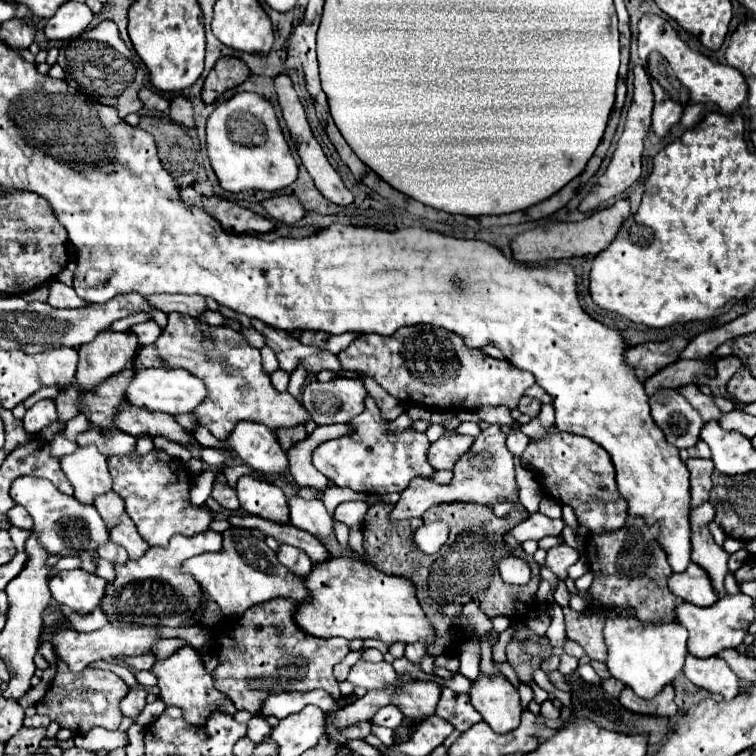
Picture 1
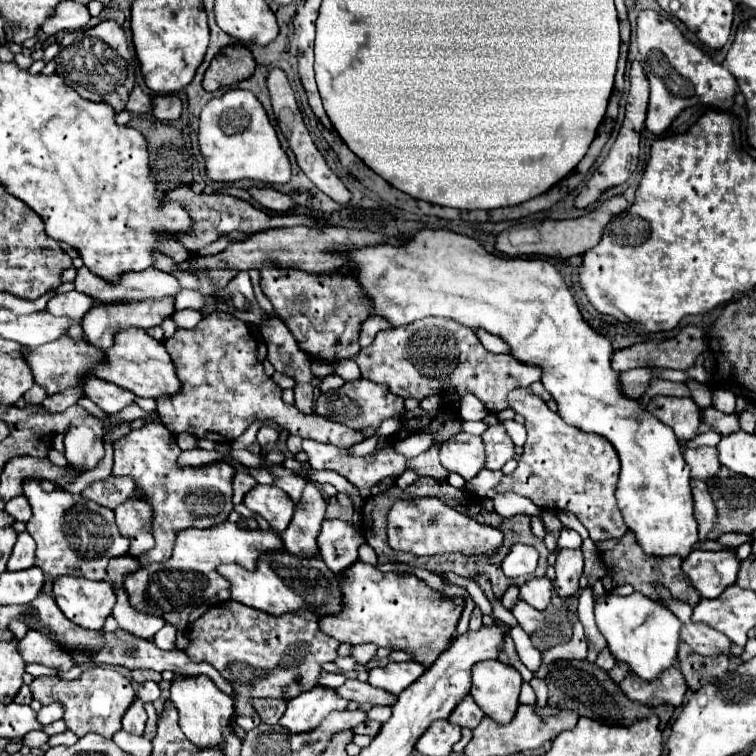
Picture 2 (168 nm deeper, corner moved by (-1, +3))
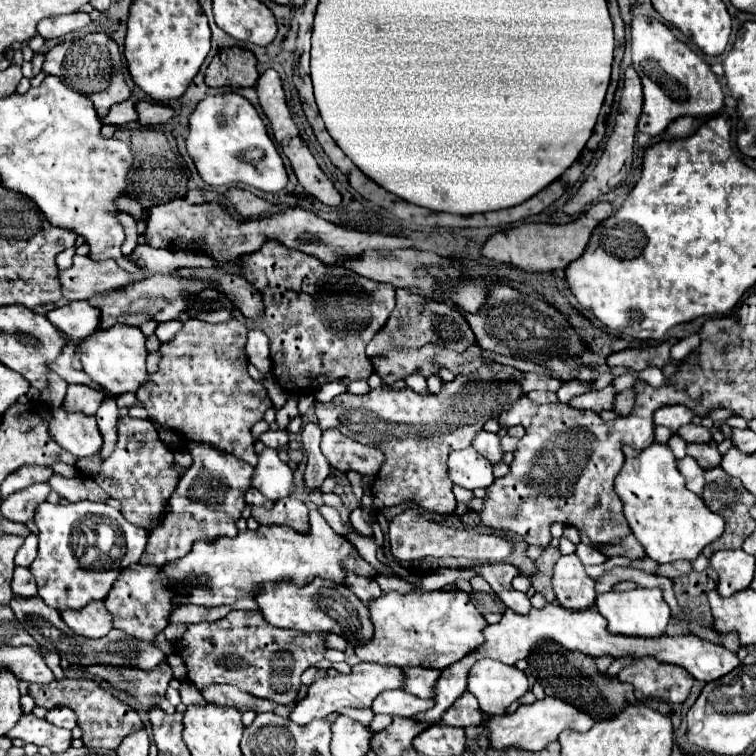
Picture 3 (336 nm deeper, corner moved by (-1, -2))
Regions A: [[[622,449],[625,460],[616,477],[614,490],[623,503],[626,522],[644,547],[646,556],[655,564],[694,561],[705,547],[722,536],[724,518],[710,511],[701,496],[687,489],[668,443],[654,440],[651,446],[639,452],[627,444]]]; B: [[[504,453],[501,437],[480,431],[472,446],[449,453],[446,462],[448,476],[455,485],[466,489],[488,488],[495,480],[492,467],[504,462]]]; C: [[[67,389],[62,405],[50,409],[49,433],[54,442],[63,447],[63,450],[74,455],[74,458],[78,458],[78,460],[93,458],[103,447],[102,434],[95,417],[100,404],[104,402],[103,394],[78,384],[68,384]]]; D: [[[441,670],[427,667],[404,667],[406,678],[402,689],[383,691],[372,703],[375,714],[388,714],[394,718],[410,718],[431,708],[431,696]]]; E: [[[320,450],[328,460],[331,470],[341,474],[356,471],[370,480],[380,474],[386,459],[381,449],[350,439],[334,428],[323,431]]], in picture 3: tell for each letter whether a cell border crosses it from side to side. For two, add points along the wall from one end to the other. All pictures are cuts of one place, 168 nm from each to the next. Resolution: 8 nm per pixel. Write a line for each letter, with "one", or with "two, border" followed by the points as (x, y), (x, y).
A: one
B: two, border (472, 446), (483, 456), (492, 466)
C: two, border (59, 407), (69, 411), (81, 411), (94, 416)
D: two, border (401, 689), (420, 698), (430, 698)
E: one

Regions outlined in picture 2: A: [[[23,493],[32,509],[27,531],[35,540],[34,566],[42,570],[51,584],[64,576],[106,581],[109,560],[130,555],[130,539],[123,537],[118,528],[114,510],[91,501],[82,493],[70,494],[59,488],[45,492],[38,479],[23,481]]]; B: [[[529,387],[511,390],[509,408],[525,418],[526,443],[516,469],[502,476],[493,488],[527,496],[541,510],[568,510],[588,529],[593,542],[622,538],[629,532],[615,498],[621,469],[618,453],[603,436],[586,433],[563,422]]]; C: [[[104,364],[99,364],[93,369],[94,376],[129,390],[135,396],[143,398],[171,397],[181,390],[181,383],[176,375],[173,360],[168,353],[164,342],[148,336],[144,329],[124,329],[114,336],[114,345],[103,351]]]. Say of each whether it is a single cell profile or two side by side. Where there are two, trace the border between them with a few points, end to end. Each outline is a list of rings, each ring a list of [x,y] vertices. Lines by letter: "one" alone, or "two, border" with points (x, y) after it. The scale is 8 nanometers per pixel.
A: one
B: one
C: one

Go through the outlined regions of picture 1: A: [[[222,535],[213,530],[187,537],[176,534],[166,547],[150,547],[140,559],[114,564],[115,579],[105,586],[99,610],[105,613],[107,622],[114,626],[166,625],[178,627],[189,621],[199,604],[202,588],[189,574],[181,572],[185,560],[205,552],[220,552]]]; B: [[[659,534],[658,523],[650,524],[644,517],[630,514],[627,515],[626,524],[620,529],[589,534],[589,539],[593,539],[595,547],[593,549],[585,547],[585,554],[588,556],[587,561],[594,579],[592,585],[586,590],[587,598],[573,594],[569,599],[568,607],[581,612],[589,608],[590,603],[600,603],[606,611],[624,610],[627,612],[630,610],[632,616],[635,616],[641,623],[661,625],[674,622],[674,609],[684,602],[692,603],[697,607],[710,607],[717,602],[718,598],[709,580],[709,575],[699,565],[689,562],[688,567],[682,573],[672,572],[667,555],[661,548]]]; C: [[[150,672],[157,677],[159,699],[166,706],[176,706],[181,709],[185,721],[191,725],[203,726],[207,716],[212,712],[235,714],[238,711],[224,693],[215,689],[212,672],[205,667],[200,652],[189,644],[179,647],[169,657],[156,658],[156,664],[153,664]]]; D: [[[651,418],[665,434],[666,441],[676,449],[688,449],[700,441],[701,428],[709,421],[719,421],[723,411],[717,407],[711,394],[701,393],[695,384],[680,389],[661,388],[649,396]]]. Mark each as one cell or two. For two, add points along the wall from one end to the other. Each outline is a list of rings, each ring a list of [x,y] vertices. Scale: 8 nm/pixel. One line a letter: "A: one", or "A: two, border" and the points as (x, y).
A: one
B: two, border (672, 572), (668, 577), (667, 587), (683, 602)
C: one
D: two, border (678, 389), (692, 406), (706, 423)

